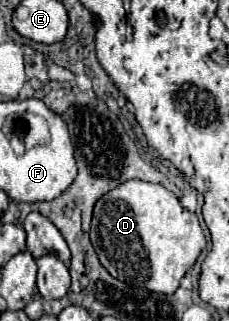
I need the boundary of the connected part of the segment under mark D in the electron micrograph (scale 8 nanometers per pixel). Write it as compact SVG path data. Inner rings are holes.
M127 180L97 200L89 238L101 264L113 278L119 278L129 286L147 288L159 294L173 294L179 288L179 280L195 264L197 256L207 246L207 238L199 226L197 216L183 208L177 196L165 186L143 180Z

